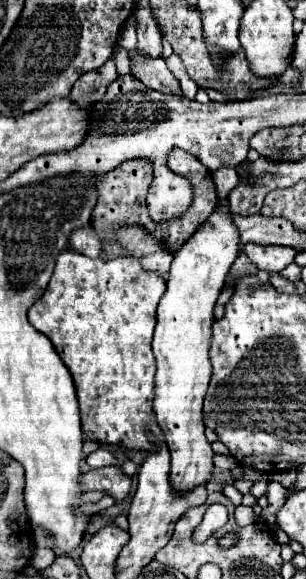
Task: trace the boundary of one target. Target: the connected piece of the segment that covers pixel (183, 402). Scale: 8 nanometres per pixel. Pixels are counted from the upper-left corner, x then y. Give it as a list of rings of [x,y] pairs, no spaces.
[[[220,200],[214,214],[174,252],[166,292],[158,304],[158,324],[152,352],[156,356],[156,396],[154,412],[166,436],[172,456],[170,484],[178,494],[190,492],[212,478],[214,450],[204,434],[202,402],[210,384],[212,364],[208,358],[212,340],[214,306],[224,288],[230,266],[240,254],[240,234],[232,220],[228,200]]]

